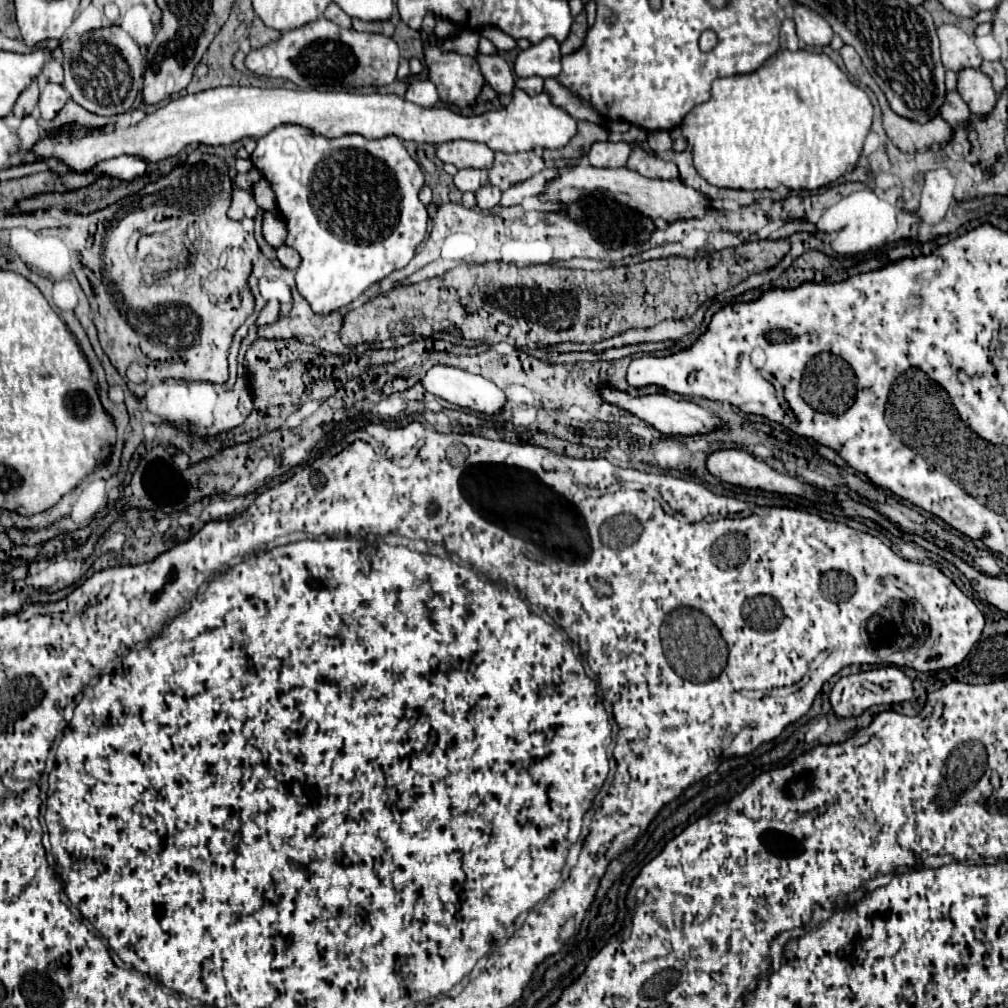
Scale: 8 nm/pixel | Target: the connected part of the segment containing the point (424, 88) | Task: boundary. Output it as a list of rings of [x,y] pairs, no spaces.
[[[415,80],[413,84],[409,84],[409,88],[407,88],[403,98],[413,102],[413,104],[419,104],[423,108],[431,108],[439,100],[439,94],[437,94],[437,88],[435,88],[433,82]]]

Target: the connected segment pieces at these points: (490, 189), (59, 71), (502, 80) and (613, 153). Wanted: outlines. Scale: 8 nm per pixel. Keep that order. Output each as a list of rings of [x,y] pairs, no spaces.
[[[491,184],[481,186],[481,188],[475,192],[475,196],[477,196],[477,206],[479,206],[481,210],[491,210],[491,208],[495,208],[495,206],[499,204],[499,200],[501,200],[499,188],[495,188],[495,186],[491,186]]]
[[[51,60],[51,62],[45,66],[43,76],[45,76],[47,82],[63,84],[63,68],[61,68],[61,62],[59,62],[59,60]]]
[[[499,54],[495,56],[477,56],[481,72],[485,76],[485,80],[493,86],[493,90],[497,94],[511,94],[515,88],[515,78],[513,78],[513,70],[507,64],[505,58],[501,58]]]
[[[595,142],[587,154],[589,162],[597,168],[621,168],[627,164],[633,148],[629,144],[617,142]]]

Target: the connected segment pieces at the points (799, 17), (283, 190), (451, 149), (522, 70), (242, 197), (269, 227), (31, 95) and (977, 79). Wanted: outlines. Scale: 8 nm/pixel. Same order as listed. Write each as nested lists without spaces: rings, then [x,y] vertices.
[[[807,6],[793,8],[793,20],[797,24],[797,36],[807,46],[829,46],[833,38],[833,30],[825,18]]]
[[[285,124],[257,140],[251,162],[275,192],[279,216],[289,230],[285,246],[295,248],[301,256],[301,264],[295,270],[297,290],[315,314],[331,314],[347,306],[371,284],[405,268],[427,236],[429,214],[427,206],[419,200],[425,178],[419,164],[409,156],[403,140],[397,136],[381,140],[367,140],[359,134],[323,138],[303,126]]]
[[[453,140],[437,146],[437,156],[441,162],[451,162],[457,168],[491,168],[495,160],[495,152],[485,144],[471,140]]]
[[[545,38],[539,44],[529,46],[517,56],[515,74],[519,78],[541,76],[541,78],[557,78],[561,72],[561,52],[559,42],[555,38]]]
[[[233,188],[233,202],[227,210],[227,216],[231,220],[243,220],[243,218],[255,218],[257,212],[259,212],[259,206],[255,204],[253,194]]]
[[[265,212],[263,214],[263,236],[269,240],[273,248],[281,246],[285,240],[285,224],[279,218],[273,218],[273,216],[269,218]]]
[[[33,80],[29,84],[29,88],[17,98],[17,104],[13,108],[13,114],[17,118],[25,118],[33,112],[33,108],[37,106],[37,100],[39,100],[39,88],[37,88],[37,80]]]
[[[971,68],[963,70],[959,74],[957,92],[967,102],[969,110],[973,114],[977,114],[979,118],[989,116],[989,112],[995,108],[997,94],[993,90],[993,84],[991,84],[989,76],[983,74],[981,70],[971,70]]]

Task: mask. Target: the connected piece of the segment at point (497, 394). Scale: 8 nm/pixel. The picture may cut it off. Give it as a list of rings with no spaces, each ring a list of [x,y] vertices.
[[[433,366],[421,384],[427,392],[479,414],[501,414],[507,404],[505,392],[493,382],[451,366]]]

